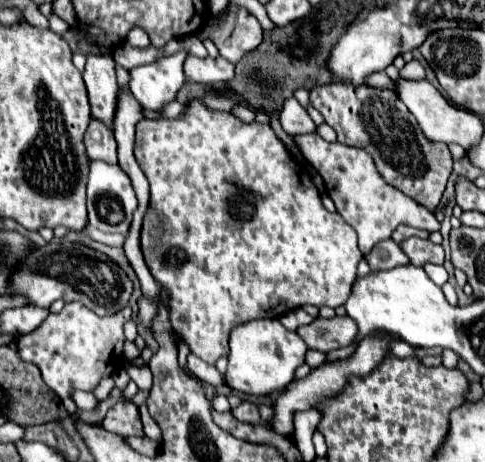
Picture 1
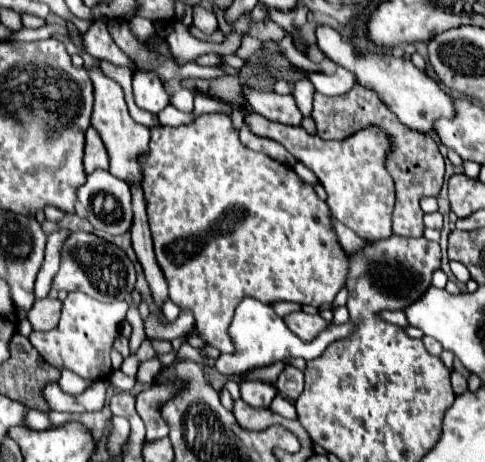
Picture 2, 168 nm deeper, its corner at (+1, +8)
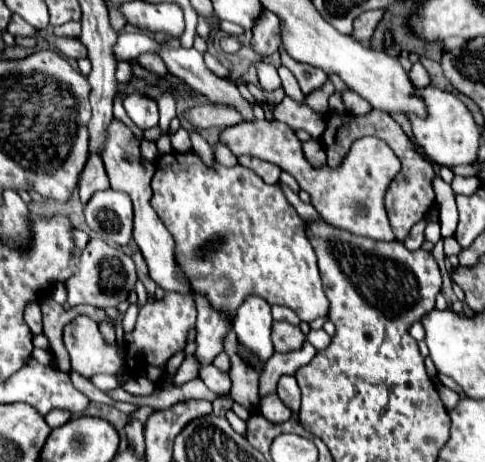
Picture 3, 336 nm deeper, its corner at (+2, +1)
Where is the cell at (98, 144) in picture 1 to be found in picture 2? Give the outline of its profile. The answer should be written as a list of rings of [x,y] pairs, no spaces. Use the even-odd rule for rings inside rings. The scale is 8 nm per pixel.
[[[90,126],[86,130],[86,152],[84,152],[84,168],[86,168],[86,174],[96,170],[96,168],[108,168],[110,160],[108,160],[108,152],[106,152],[106,146],[102,144],[102,138],[100,134]]]

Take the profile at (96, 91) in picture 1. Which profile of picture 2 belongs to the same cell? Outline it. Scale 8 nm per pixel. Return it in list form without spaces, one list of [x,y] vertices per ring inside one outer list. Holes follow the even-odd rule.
[[[90,66],[88,68],[90,80],[94,84],[94,112],[92,112],[92,126],[100,132],[106,150],[110,154],[110,172],[114,176],[120,176],[122,180],[130,182],[140,182],[142,174],[140,174],[140,166],[138,166],[138,156],[148,152],[148,142],[150,142],[150,130],[138,122],[132,120],[126,100],[124,100],[124,92],[122,86],[112,80],[110,76],[106,76],[102,72],[100,66]]]

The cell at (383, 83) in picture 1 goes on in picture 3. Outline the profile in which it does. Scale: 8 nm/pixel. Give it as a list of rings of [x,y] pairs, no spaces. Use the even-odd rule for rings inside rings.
[[[257,60],[254,66],[257,69],[259,82],[263,90],[272,91],[281,87],[280,77],[273,65],[264,60]]]

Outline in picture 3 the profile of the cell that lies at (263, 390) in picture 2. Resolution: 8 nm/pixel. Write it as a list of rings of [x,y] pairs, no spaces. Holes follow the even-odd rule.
[[[305,341],[299,351],[273,353],[271,359],[267,359],[267,363],[261,369],[261,377],[259,377],[261,397],[275,393],[281,375],[293,375],[301,365],[307,365],[313,357],[315,357],[315,347],[309,341]]]

